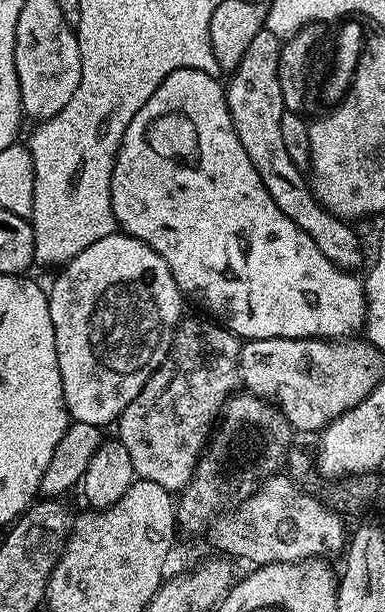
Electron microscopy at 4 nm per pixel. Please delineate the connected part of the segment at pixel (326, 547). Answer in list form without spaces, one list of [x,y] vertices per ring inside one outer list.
[[[289,474],[272,475],[243,503],[219,515],[208,528],[210,543],[218,550],[215,552],[225,553],[235,560],[247,559],[250,565],[300,563],[304,559],[326,559],[331,557],[330,555],[341,556],[348,542],[348,527],[346,531],[341,517],[328,504],[321,503],[316,496],[301,491],[297,486],[301,487]]]

